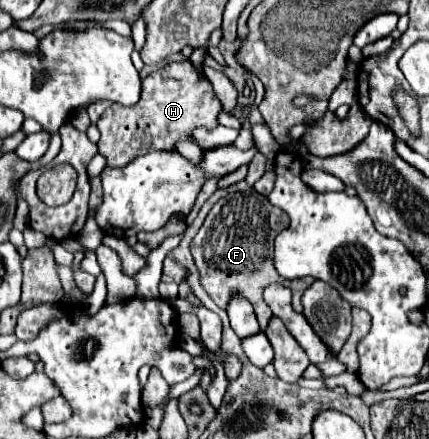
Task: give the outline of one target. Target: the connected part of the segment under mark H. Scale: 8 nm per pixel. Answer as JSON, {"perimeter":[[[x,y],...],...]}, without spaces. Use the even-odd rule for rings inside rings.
{"perimeter":[[[189,60],[171,62],[143,80],[143,92],[135,106],[111,104],[97,126],[101,132],[99,152],[107,158],[107,166],[125,166],[133,158],[151,150],[173,150],[177,140],[189,140],[189,132],[197,126],[215,128],[221,102],[209,80],[199,78]]]}

